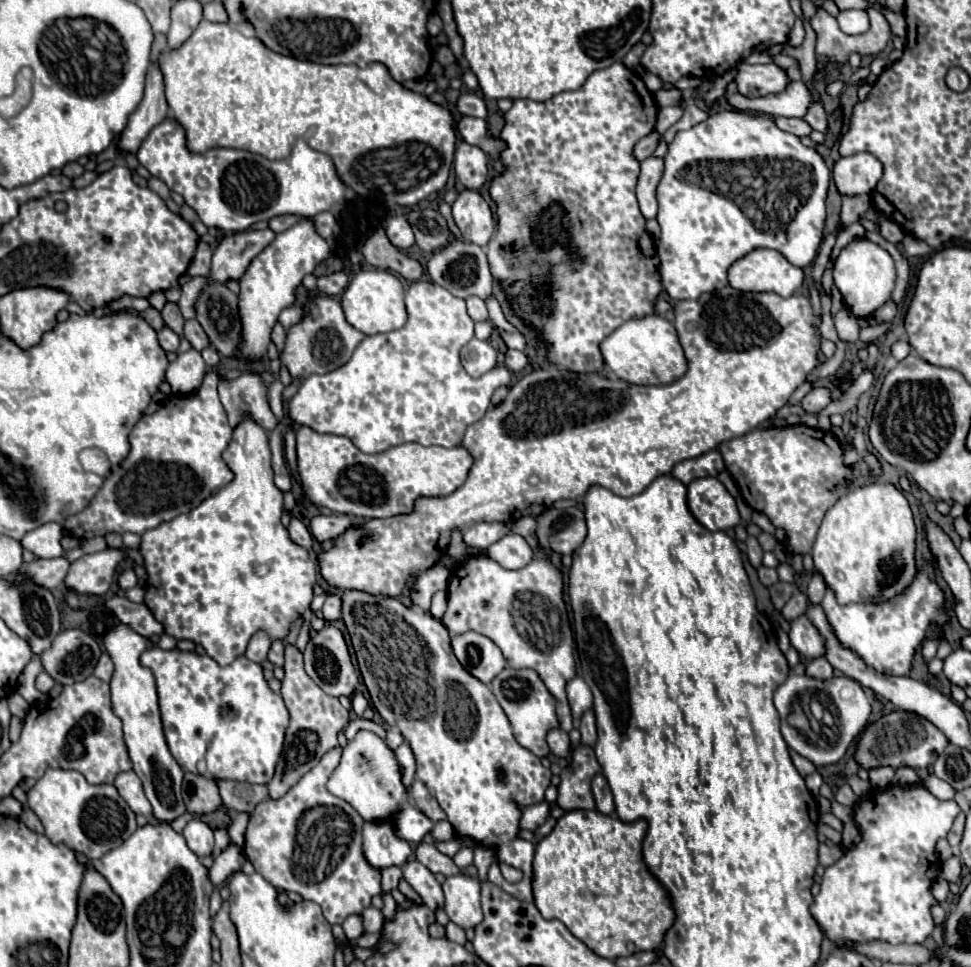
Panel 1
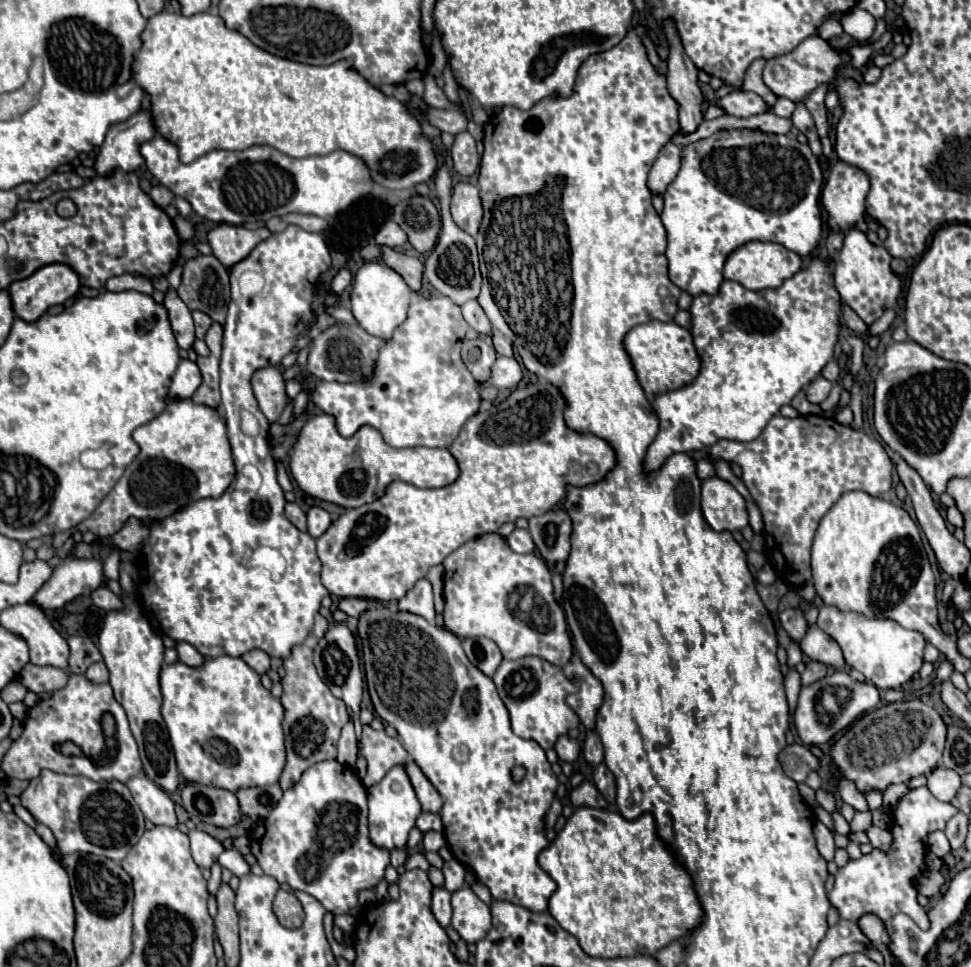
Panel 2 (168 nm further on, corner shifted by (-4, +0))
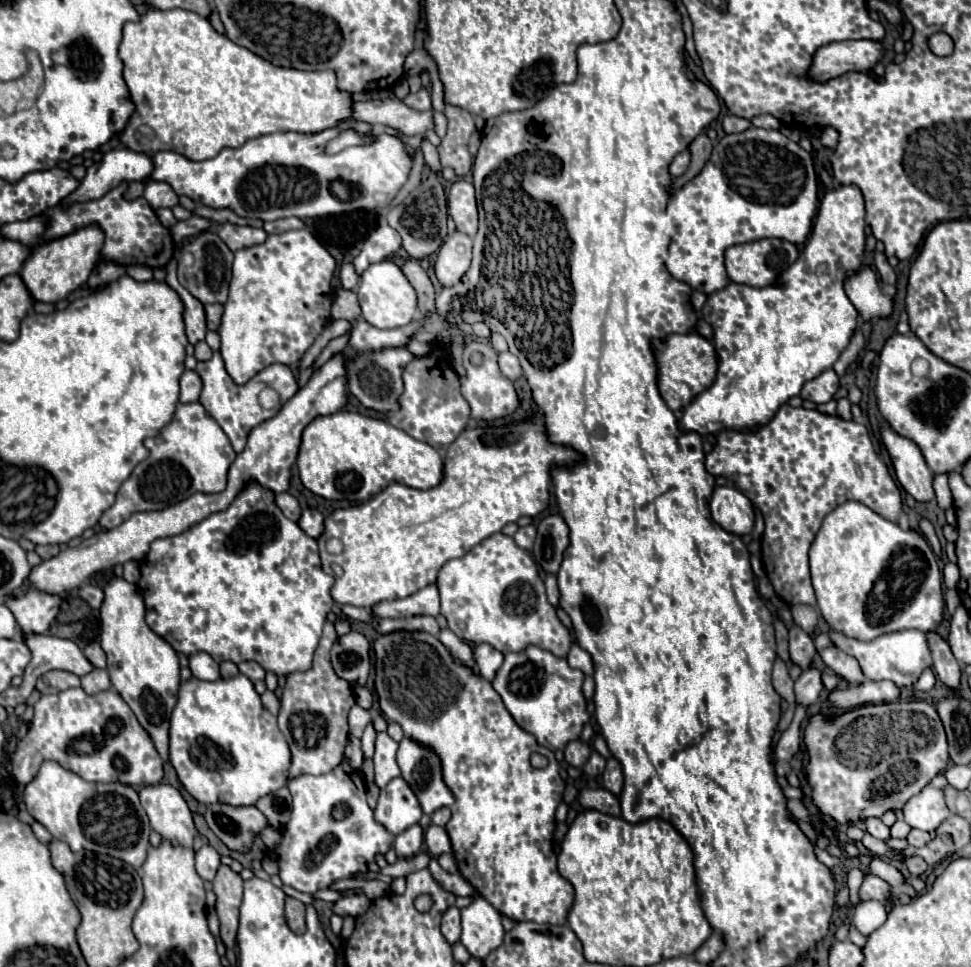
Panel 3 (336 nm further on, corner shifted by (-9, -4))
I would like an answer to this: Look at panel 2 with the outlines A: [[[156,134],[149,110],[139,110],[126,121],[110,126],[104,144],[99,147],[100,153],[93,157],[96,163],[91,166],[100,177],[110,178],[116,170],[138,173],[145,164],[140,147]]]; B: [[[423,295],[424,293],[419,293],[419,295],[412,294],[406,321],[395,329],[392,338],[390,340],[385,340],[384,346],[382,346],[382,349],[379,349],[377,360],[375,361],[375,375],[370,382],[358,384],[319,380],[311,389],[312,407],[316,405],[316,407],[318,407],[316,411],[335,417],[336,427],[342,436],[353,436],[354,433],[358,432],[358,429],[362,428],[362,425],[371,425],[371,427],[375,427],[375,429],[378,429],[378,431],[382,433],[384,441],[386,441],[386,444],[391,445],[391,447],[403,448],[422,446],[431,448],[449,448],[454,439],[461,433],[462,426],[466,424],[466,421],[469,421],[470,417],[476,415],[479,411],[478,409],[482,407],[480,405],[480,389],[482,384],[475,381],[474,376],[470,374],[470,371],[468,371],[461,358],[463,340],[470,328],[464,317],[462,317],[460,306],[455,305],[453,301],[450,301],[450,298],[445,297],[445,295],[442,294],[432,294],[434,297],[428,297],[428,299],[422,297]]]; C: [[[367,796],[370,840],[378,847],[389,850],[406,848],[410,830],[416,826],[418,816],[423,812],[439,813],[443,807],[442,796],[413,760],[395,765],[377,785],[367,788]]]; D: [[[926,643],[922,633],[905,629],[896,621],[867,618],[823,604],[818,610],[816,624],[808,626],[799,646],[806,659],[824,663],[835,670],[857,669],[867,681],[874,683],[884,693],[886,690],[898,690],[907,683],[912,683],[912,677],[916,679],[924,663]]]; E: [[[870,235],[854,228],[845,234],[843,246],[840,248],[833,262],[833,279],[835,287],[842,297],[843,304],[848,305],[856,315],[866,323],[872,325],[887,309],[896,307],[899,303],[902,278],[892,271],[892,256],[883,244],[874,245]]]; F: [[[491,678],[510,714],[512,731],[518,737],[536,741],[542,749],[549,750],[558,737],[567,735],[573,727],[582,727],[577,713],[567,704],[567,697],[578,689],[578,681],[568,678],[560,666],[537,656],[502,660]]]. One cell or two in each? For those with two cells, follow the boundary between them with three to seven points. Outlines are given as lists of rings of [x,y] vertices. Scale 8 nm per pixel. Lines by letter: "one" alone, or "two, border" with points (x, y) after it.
A: one
B: one
C: two, border (405, 764), (405, 773), (411, 782), (417, 801), (423, 811)
D: two, border (815, 625), (817, 624), (840, 647), (848, 668)
E: one
F: one

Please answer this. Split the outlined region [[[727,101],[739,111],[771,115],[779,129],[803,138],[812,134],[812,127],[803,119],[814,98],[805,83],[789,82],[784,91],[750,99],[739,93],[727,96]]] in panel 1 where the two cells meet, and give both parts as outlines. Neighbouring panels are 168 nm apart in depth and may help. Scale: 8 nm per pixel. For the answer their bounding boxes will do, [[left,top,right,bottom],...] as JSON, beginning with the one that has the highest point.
[[727,82,814,118],[774,117,812,138]]

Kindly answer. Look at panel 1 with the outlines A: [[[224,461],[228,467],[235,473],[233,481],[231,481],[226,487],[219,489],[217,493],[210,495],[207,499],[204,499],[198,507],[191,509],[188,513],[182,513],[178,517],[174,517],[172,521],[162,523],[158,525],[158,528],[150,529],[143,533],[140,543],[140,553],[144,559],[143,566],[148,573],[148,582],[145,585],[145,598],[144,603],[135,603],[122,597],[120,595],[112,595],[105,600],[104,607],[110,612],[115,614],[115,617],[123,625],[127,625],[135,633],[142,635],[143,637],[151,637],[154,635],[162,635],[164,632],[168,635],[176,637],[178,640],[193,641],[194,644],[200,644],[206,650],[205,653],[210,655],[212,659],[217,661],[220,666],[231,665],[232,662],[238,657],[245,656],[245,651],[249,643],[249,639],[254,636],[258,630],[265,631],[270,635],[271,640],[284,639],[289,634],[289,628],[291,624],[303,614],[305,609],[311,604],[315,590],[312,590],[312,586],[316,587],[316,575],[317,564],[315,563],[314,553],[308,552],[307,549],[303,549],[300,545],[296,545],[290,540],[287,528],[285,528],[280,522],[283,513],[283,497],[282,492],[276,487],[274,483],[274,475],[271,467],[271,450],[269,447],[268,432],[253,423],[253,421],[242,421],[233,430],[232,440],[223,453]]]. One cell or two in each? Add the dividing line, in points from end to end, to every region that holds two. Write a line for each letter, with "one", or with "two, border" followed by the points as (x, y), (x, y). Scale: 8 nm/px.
A: two, border (144, 602), (153, 616), (163, 625), (165, 631)

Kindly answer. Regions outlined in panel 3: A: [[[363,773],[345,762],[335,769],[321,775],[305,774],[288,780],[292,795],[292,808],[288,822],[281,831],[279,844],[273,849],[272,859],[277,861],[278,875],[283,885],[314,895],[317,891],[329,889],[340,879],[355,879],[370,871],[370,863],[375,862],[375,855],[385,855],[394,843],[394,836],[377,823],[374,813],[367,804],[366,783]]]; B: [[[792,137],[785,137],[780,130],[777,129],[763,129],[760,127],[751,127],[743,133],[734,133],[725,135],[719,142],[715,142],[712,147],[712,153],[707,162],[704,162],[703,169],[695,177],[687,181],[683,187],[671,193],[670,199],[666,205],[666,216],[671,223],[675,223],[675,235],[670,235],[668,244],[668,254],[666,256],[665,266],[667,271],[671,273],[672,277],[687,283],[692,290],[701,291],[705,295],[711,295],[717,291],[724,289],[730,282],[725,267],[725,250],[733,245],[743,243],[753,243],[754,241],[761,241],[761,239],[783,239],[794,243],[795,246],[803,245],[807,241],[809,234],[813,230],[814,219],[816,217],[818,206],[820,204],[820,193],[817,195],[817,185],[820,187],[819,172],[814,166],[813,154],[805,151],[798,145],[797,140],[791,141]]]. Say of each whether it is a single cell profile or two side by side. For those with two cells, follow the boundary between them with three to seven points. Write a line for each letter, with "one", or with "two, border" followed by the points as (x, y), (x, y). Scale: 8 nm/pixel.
A: one
B: one

